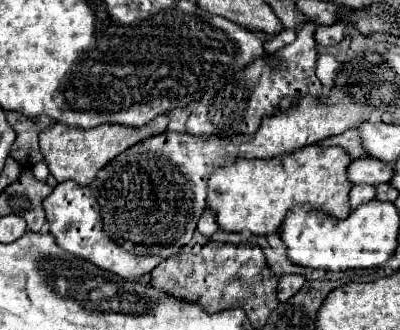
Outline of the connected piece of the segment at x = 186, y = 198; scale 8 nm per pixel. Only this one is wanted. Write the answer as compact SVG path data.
M331 90L323 100L313 100L305 96L287 112L279 112L275 116L267 116L259 130L251 136L233 136L233 138L217 138L217 136L193 136L193 134L177 134L163 132L159 136L147 138L129 150L121 152L113 158L93 180L89 186L79 186L75 182L61 182L53 188L53 192L43 200L43 208L47 214L47 222L51 226L51 234L55 242L65 250L79 258L89 260L91 264L113 272L125 280L141 278L151 272L161 260L177 254L181 246L191 242L199 216L205 210L207 200L207 180L215 168L221 168L239 158L271 158L279 154L293 152L307 144L317 144L327 136L335 136L345 132L347 128L355 128L363 120L369 118L373 110L383 110L379 104L357 104L345 92Z

